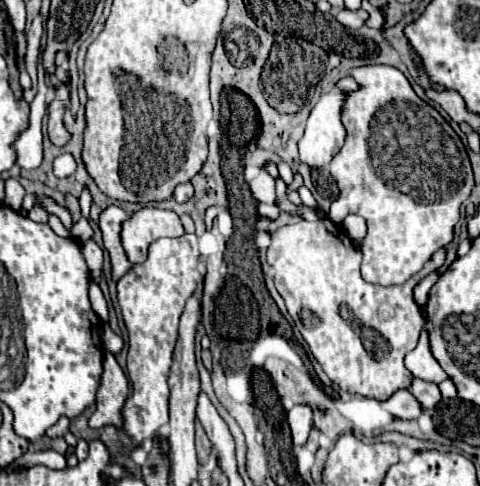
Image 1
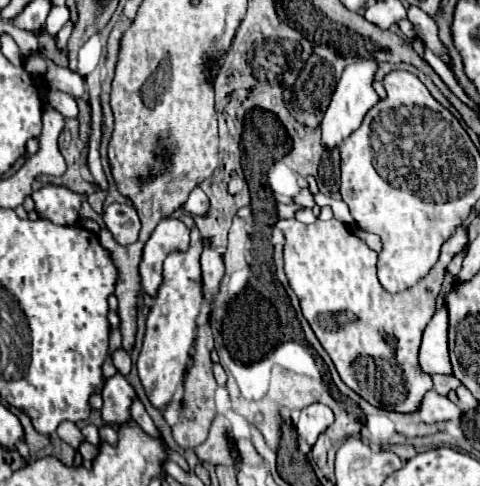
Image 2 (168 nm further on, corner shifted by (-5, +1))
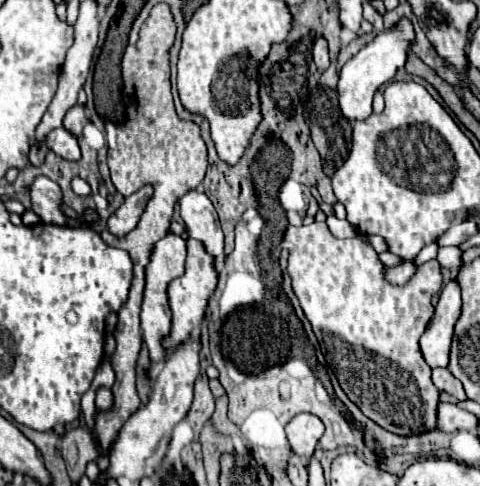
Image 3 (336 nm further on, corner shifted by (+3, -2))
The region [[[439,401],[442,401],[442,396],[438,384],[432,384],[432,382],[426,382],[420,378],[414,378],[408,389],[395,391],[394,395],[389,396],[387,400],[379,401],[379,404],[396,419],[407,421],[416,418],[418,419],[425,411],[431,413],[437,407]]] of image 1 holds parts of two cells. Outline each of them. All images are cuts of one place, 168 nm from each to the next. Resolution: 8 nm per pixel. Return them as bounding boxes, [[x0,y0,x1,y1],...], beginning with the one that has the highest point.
[[408,378,442,412],[379,389,423,420]]

